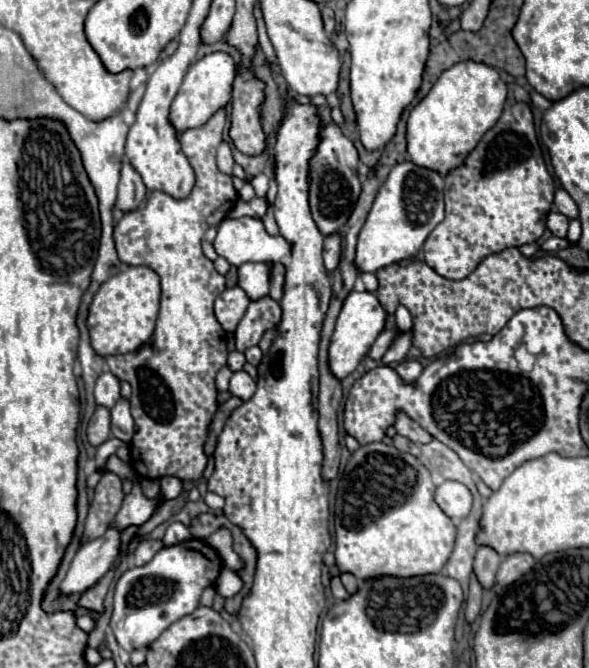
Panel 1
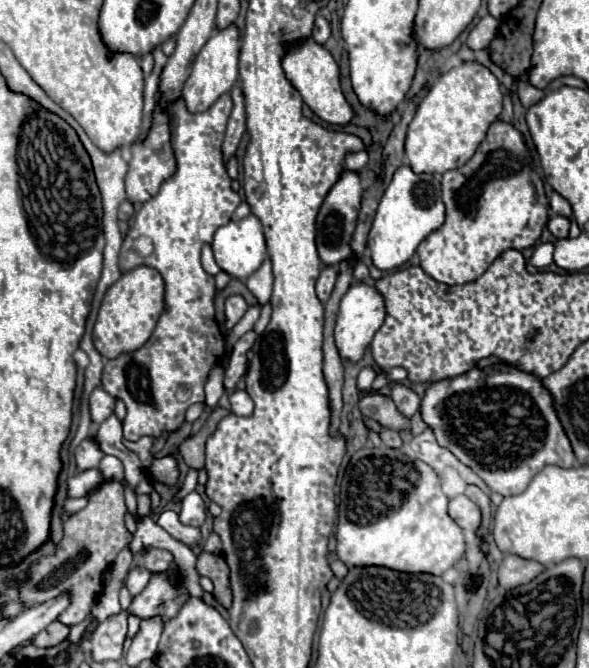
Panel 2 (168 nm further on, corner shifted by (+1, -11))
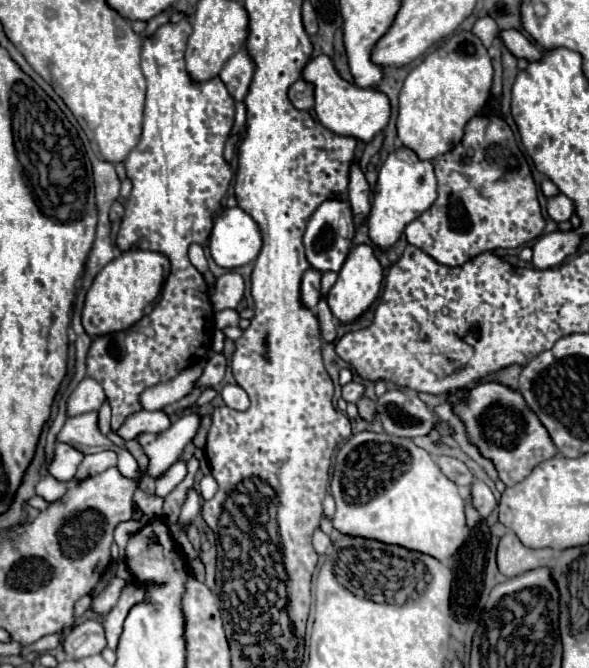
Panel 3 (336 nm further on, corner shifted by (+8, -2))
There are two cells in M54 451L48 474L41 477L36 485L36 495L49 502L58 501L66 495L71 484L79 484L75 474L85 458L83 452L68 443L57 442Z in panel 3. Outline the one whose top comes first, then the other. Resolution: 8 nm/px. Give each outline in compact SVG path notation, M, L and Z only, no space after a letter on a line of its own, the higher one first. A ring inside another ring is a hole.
M57 442L54 451L53 461L48 465L48 474L59 479L59 481L70 481L70 479L75 478L85 454L70 444L63 442Z
M47 474L40 478L36 485L36 495L40 495L43 499L54 502L58 501L67 494L71 484L79 484L80 480L77 478L70 479L70 481L59 481L51 474Z

